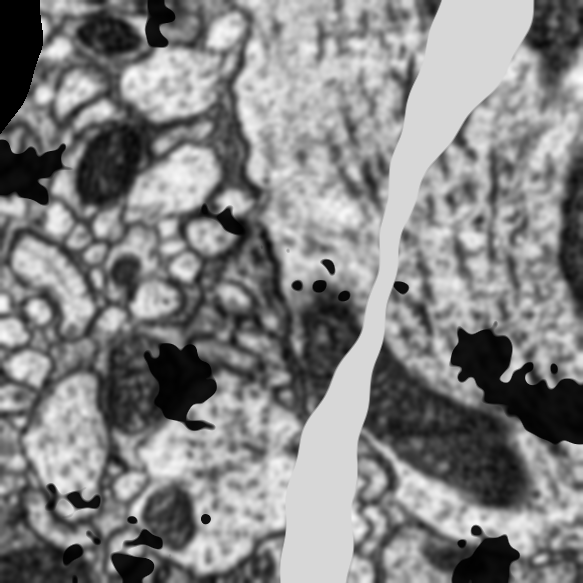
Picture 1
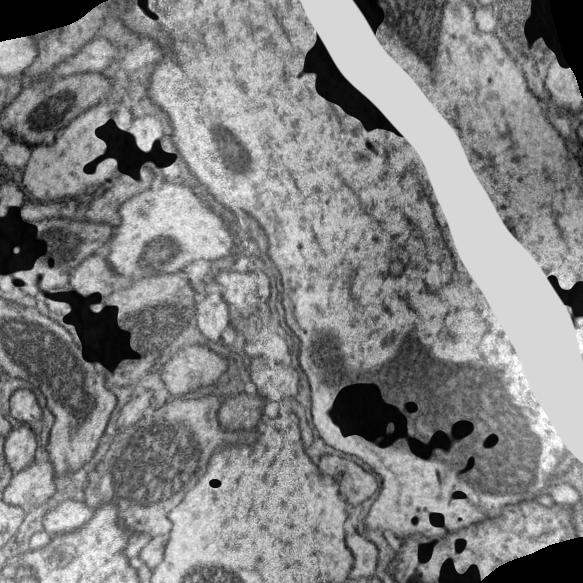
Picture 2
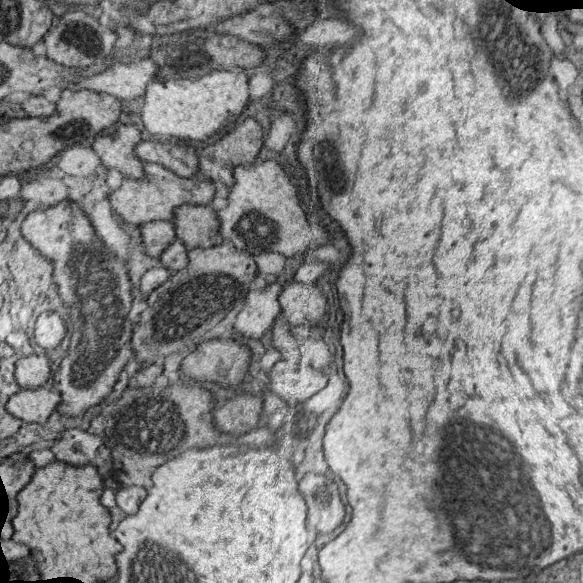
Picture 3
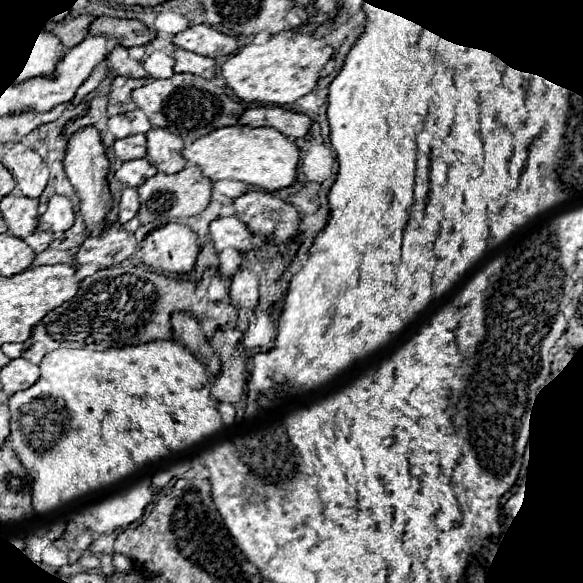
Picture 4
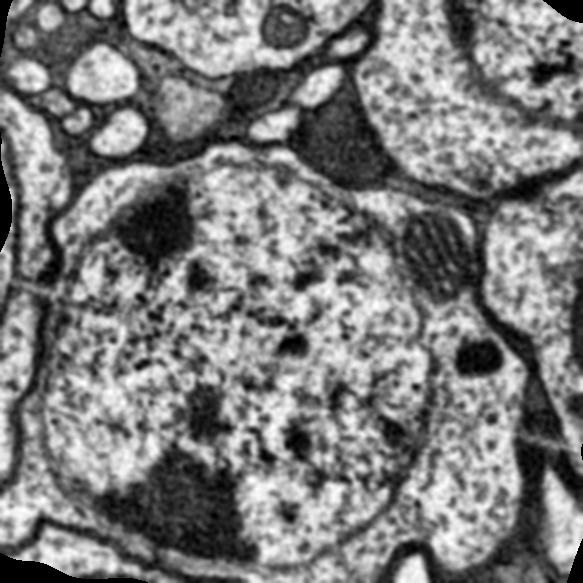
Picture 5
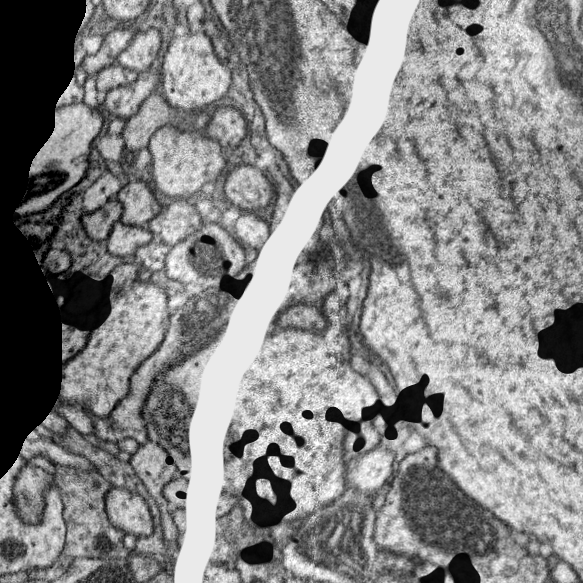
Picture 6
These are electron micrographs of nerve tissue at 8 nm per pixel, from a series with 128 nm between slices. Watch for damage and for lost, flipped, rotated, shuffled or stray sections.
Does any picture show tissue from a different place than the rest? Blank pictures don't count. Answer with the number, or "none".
5

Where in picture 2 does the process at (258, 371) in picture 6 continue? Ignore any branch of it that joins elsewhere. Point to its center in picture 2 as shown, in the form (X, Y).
(264, 525)

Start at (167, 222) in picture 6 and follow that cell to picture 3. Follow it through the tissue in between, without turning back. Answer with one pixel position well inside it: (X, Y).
(192, 303)

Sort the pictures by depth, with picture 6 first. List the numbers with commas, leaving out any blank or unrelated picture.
6, 4, 1, 2, 3

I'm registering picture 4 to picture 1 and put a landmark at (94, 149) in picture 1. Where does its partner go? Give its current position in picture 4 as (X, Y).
(186, 90)

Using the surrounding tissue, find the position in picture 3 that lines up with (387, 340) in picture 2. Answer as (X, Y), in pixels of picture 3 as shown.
(421, 376)

